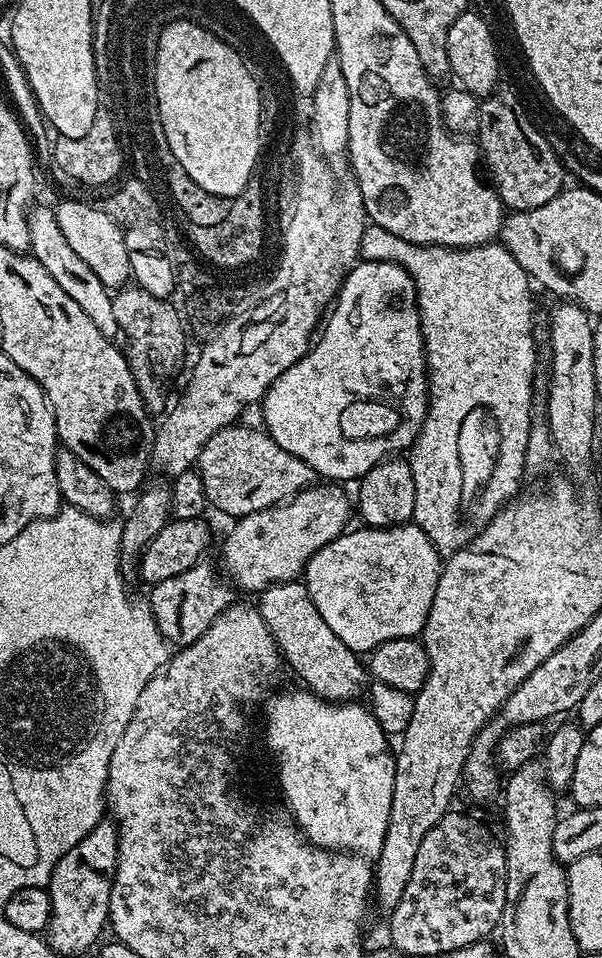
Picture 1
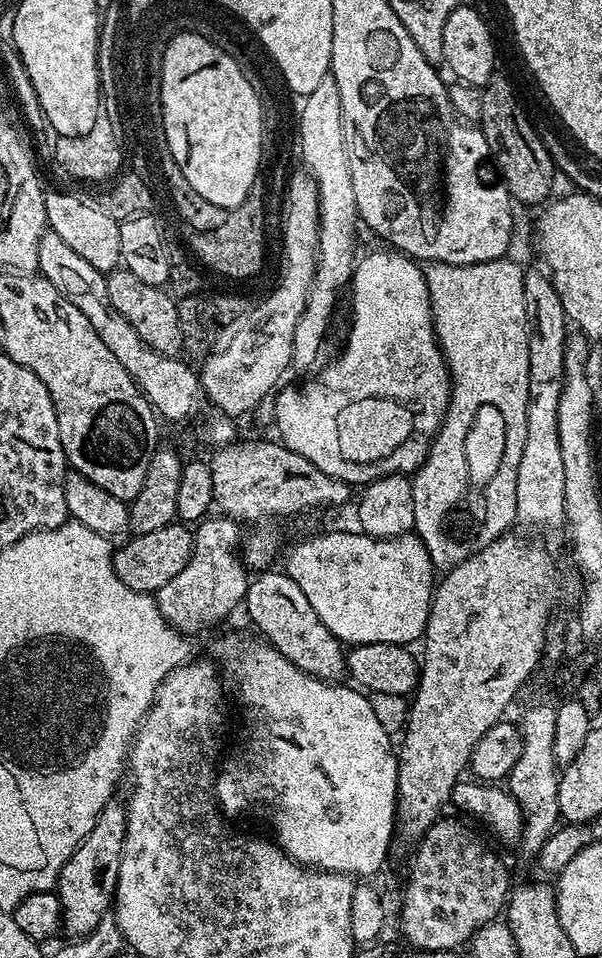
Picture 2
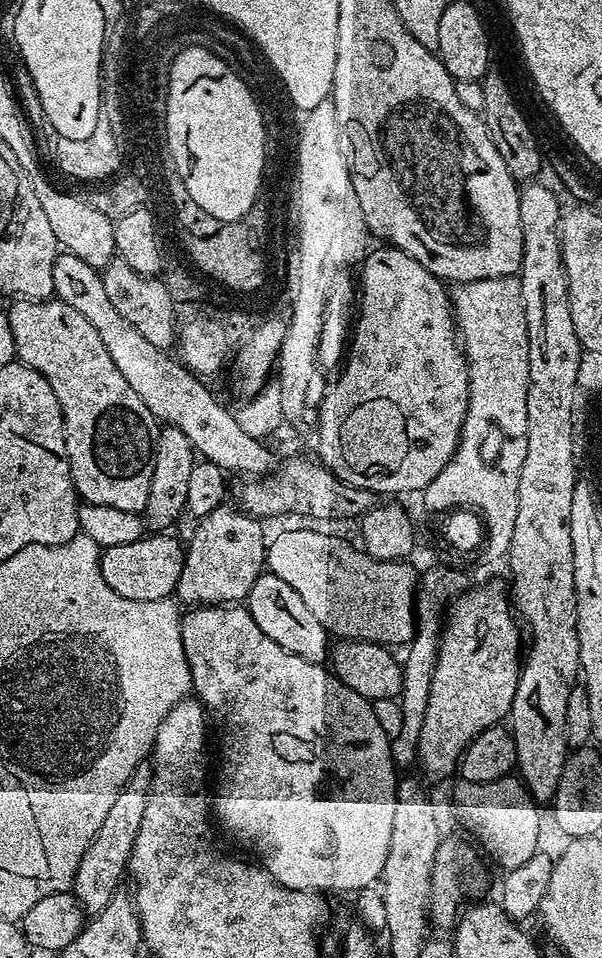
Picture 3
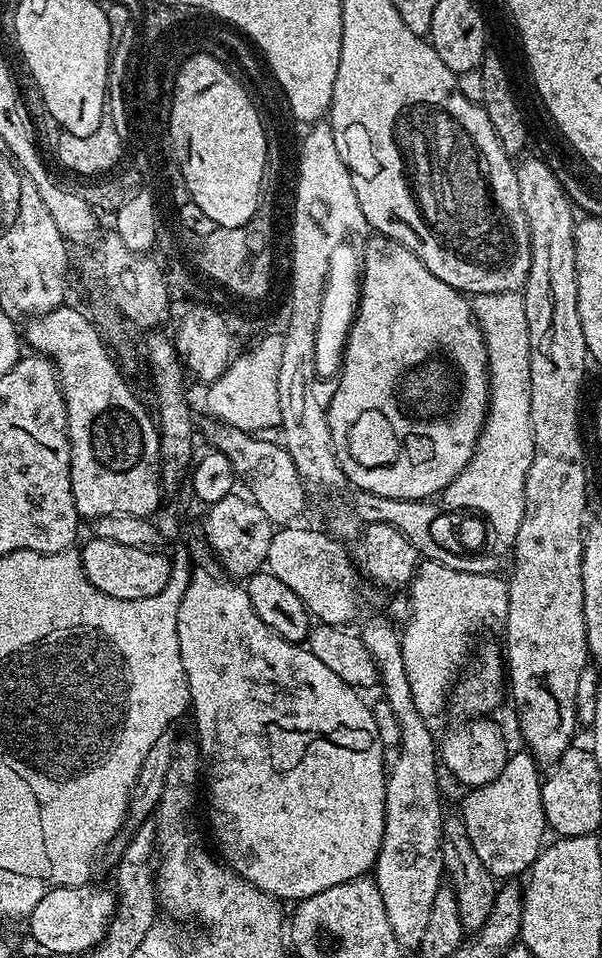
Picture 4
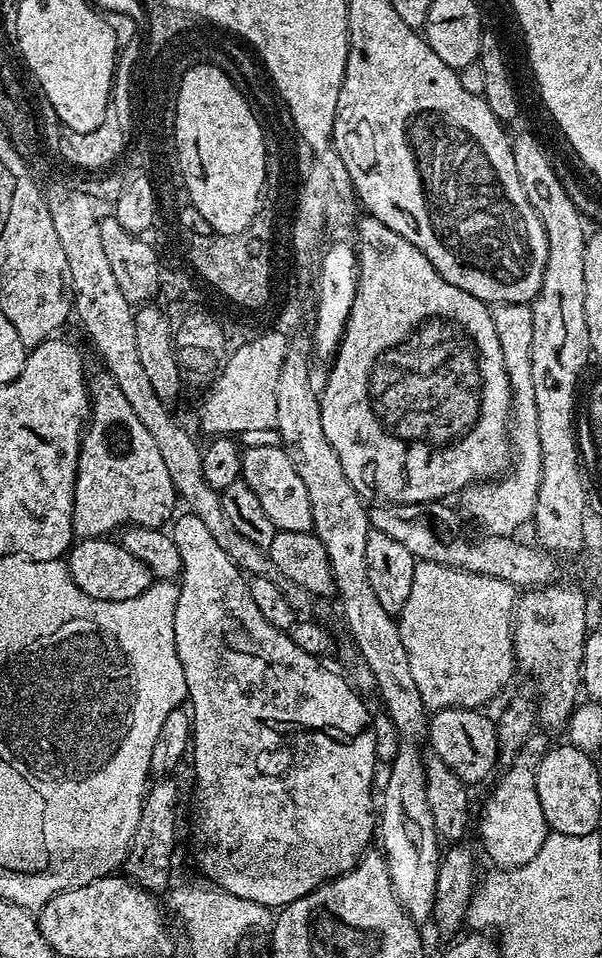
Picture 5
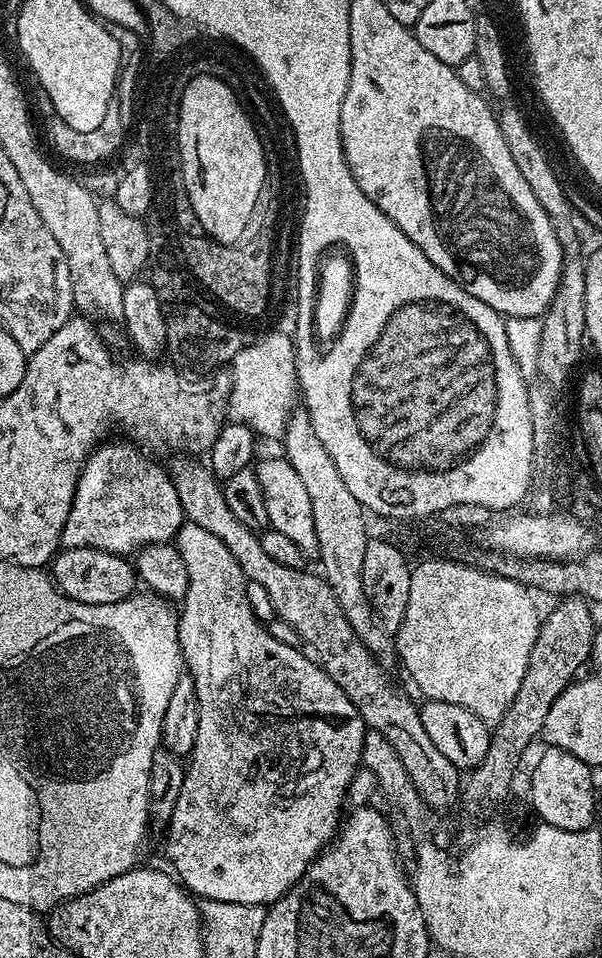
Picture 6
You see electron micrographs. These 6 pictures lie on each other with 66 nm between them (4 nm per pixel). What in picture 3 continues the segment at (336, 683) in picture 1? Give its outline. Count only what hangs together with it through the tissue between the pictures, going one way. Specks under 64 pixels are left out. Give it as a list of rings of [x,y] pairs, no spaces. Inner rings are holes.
[[[271,570],[260,573],[260,577],[254,582],[246,601],[248,613],[258,622],[258,630],[278,642],[282,650],[290,650],[290,654],[298,654],[298,658],[306,658],[311,664],[324,664],[329,655],[330,633],[325,624],[314,618],[314,613],[294,586],[286,586],[282,578],[278,578]]]

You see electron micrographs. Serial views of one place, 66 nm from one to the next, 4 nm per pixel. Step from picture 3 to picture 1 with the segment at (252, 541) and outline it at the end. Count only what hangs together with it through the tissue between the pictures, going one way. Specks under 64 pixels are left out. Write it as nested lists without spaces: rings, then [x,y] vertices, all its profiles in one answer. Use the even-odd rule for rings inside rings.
[[[201,562],[182,574],[174,574],[174,578],[166,578],[166,582],[151,585],[152,617],[158,626],[158,634],[162,634],[164,641],[173,649],[179,650],[198,642],[198,638],[210,630],[214,618],[221,616],[233,603],[229,581],[220,580],[221,573],[217,572],[208,562]]]

